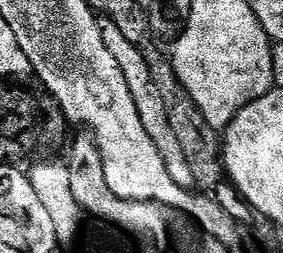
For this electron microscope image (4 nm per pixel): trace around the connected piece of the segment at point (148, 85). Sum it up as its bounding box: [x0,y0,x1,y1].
[100,19,197,189]

